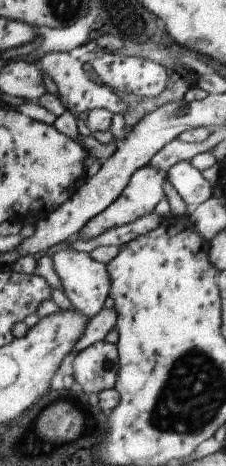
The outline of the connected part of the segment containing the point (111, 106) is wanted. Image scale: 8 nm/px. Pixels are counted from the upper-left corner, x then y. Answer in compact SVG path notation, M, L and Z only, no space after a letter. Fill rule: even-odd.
M83 46L75 47L68 51L53 51L45 53L41 56L41 74L51 78L57 94L59 94L60 103L63 109L70 113L85 112L91 109L105 109L111 114L125 112L126 104L115 94L106 84L95 81L94 78L87 77L85 72L85 62L91 58Z

